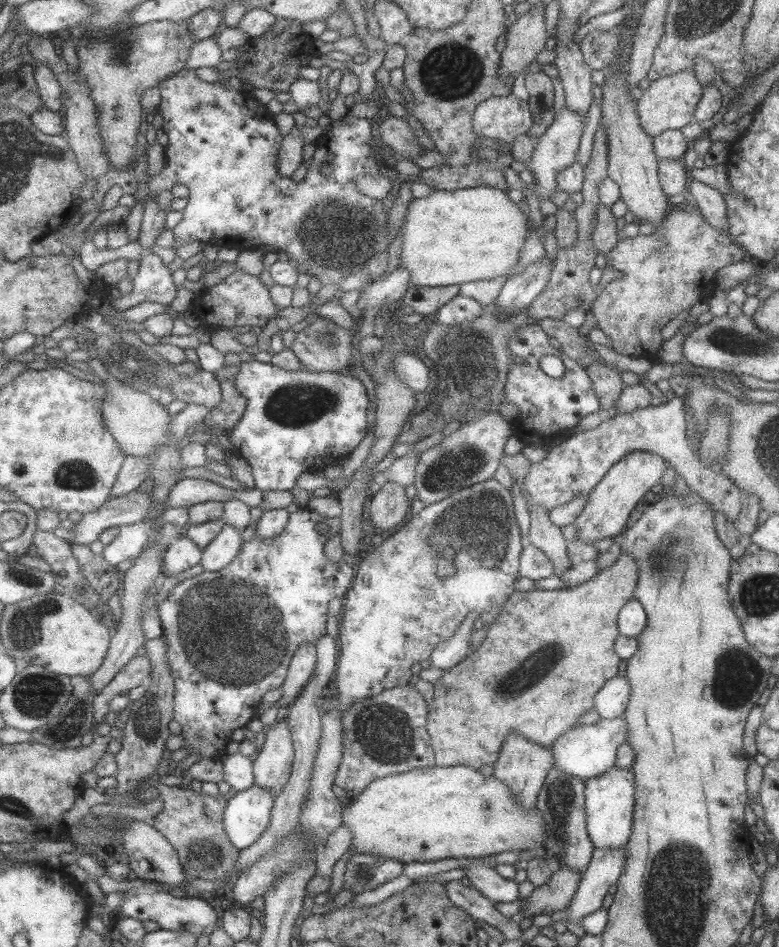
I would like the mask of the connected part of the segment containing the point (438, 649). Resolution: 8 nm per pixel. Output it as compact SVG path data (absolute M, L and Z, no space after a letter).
M469 611L452 637L433 648L429 658L430 666L447 670L465 658L465 652L469 648L469 634L473 629L473 621L478 616L479 612Z

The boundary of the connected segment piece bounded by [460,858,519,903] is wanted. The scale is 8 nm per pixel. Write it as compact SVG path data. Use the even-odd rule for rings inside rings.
M477 859L467 860L460 868L465 871L465 878L481 896L495 902L511 902L519 899L519 887L514 880L501 878L495 869Z

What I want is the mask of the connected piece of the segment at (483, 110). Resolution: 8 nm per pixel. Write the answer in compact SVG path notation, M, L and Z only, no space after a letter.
M509 93L478 102L471 126L474 136L487 136L510 145L514 138L530 129L531 123L528 101Z

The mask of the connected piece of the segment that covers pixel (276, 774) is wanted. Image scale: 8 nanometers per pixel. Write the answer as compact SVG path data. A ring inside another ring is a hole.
M277 722L265 732L263 748L252 762L255 786L276 797L287 782L292 770L294 750L288 722Z

